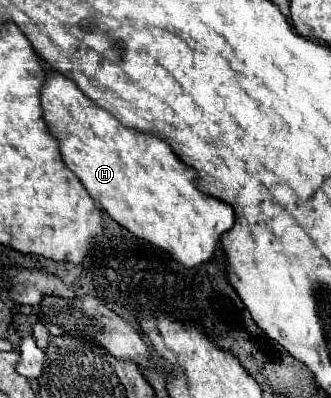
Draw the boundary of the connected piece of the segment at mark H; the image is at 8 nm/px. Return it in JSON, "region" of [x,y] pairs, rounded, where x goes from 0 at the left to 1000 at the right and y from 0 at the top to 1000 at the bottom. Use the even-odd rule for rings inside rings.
{"region":[[[163,178],[145,183],[139,209],[127,219],[127,274],[133,274],[133,294],[151,329],[181,354],[181,384],[199,420],[242,450],[242,460],[272,485],[272,495],[350,560],[381,570],[417,601],[435,601],[453,616],[477,616],[489,631],[526,646],[526,656],[574,676],[604,671],[640,651],[665,595],[707,565],[707,530],[677,505],[647,500],[592,475],[580,455],[592,435],[520,384],[508,359],[471,349],[465,339],[381,324],[369,309],[356,309],[344,289],[296,269],[278,249],[266,249],[230,219],[224,204]]]}

